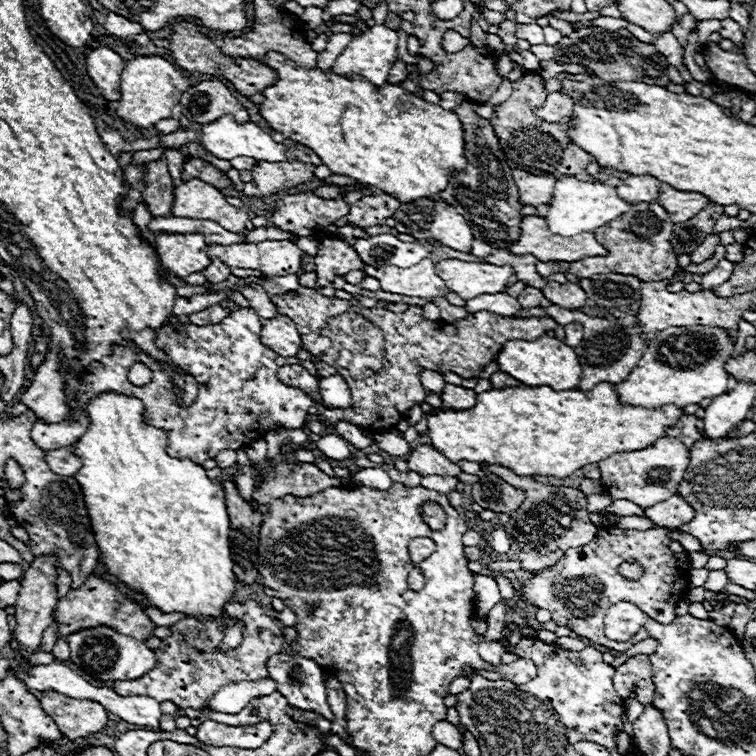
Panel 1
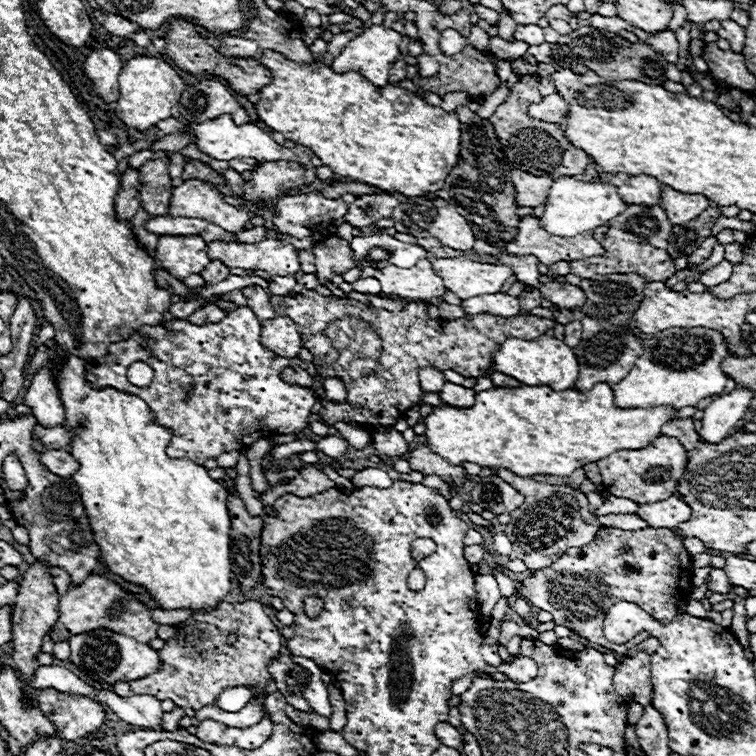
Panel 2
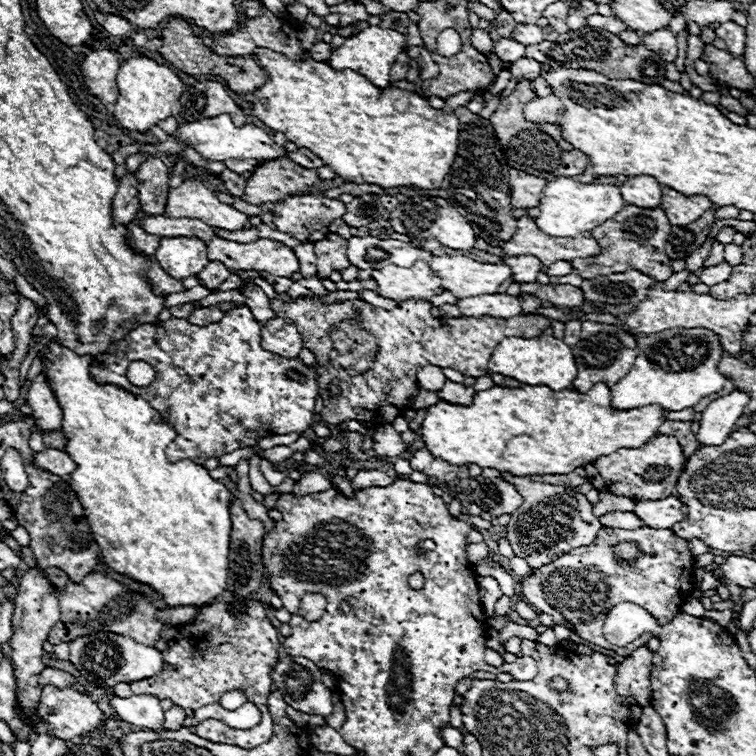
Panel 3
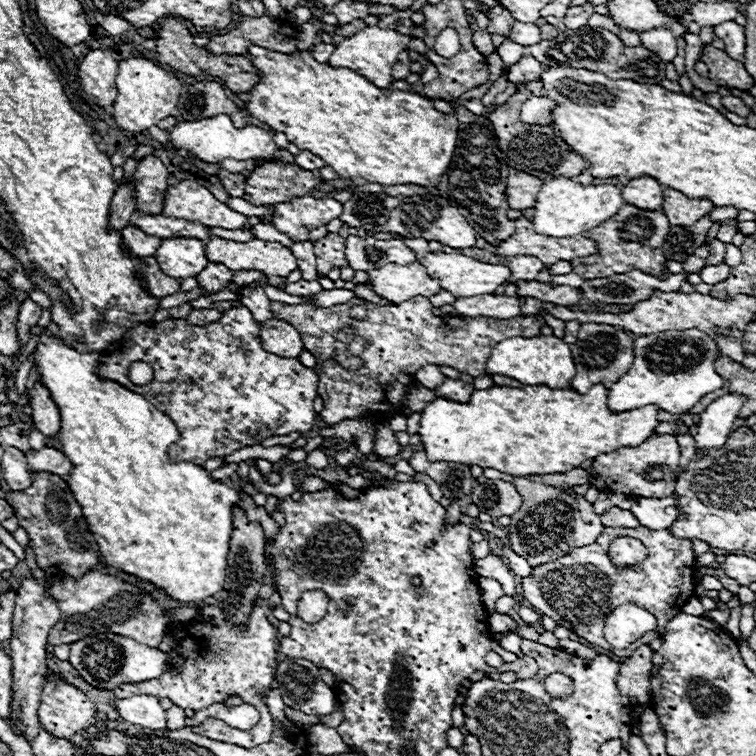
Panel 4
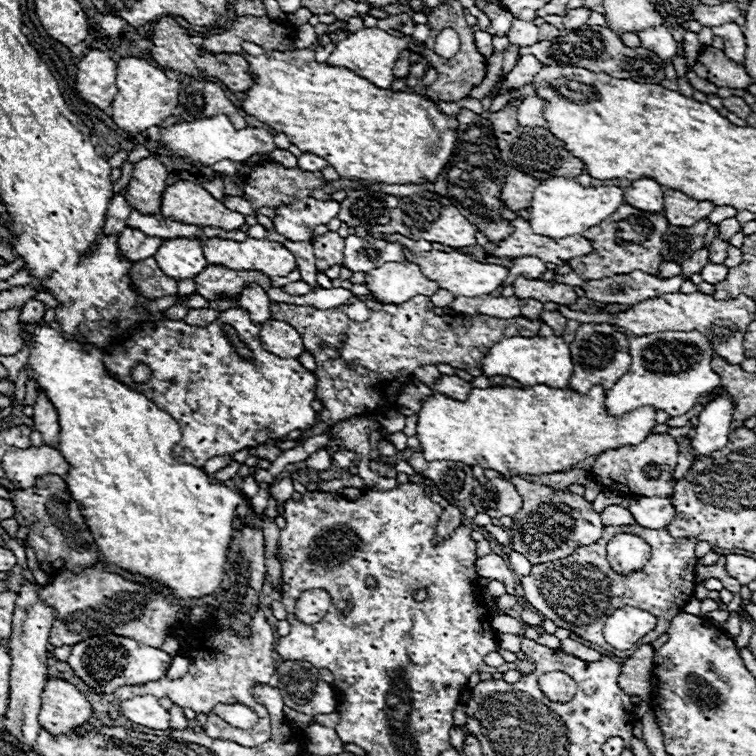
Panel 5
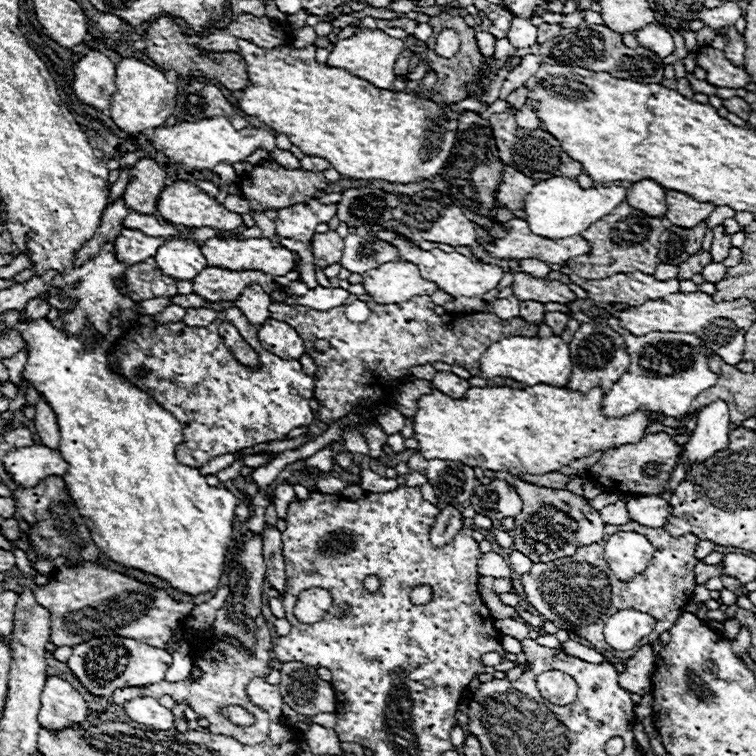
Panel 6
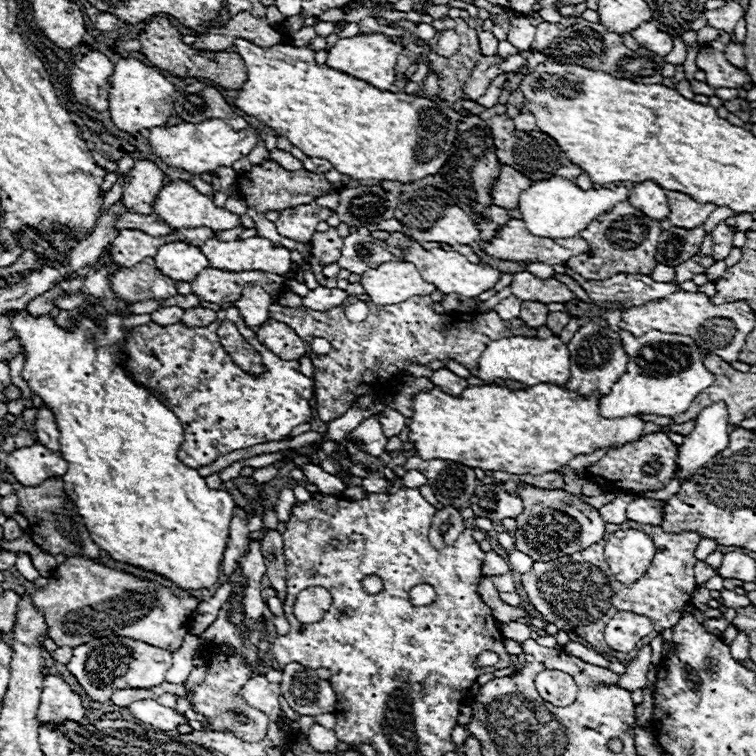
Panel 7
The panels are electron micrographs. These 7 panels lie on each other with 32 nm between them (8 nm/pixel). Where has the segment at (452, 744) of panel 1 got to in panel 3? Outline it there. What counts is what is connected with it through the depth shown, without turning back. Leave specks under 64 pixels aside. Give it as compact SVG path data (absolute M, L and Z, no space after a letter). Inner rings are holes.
M448 726L446 730L442 730L442 738L444 738L444 742L446 742L448 746L455 749L458 749L463 745L464 736L462 735L462 732L456 730L456 728L452 728L452 726Z

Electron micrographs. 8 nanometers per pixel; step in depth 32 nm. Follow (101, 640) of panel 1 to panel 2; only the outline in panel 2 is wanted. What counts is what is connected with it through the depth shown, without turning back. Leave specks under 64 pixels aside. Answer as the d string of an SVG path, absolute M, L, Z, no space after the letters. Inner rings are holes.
M94 630L90 634L78 634L68 640L70 644L70 662L78 666L84 674L88 674L92 680L102 680L106 684L116 682L130 682L140 680L144 676L150 676L160 670L160 656L158 650L136 642L130 636L114 634L108 630Z

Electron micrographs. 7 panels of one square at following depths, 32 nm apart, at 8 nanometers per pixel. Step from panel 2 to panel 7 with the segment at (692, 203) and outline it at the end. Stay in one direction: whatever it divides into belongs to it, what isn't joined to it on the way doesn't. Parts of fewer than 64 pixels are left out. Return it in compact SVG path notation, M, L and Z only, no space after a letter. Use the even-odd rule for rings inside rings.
M666 192L668 204L670 204L670 216L668 220L678 226L692 230L696 226L702 226L706 218L716 210L714 204L698 204L688 194L682 192Z

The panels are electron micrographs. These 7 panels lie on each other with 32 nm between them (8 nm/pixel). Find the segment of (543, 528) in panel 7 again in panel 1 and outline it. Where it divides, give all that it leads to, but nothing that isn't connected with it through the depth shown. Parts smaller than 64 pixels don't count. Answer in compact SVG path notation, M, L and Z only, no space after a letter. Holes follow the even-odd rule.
M482 466L482 468L498 474L502 480L506 480L512 486L526 492L524 504L512 512L512 518L504 526L504 530L510 538L510 544L512 544L508 558L520 560L524 570L528 570L532 574L538 570L544 570L550 564L558 562L558 558L562 558L562 554L568 548L586 546L586 542L594 540L598 526L592 524L590 512L586 510L588 500L580 490L568 488L568 486L540 484L540 482L532 480L530 476L518 476L518 474L510 472L508 468L502 468L502 466Z

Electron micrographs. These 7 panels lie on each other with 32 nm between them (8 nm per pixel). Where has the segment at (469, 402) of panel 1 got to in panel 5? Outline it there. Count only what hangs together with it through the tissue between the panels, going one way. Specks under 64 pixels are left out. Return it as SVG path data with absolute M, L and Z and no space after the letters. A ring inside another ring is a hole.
M440 374L440 378L434 384L436 392L442 392L454 400L466 400L468 392L472 390L472 384L458 378L458 376L448 376L448 374Z

